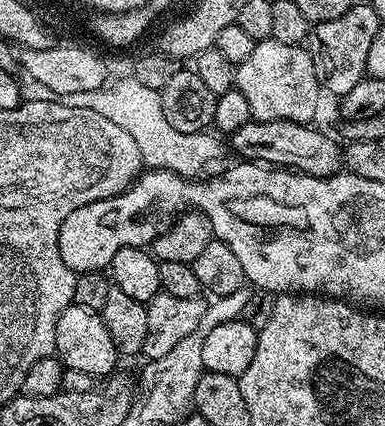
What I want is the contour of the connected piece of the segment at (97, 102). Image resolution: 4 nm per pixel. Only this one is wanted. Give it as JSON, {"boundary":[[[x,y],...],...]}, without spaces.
{"boundary":[[[126,76],[119,82],[112,82],[92,92],[72,92],[61,95],[60,101],[68,108],[88,108],[92,112],[100,112],[100,116],[112,120],[112,124],[124,128],[124,132],[128,132],[128,136],[136,140],[136,148],[140,148],[140,156],[147,167],[171,170],[182,178],[197,179],[201,175],[198,173],[205,166],[212,165],[221,156],[222,146],[224,150],[221,137],[210,132],[201,134],[179,132],[178,129],[172,128],[172,124],[168,124],[168,116],[164,116],[162,95],[159,91],[144,88],[144,84],[140,84],[132,76]]]}

